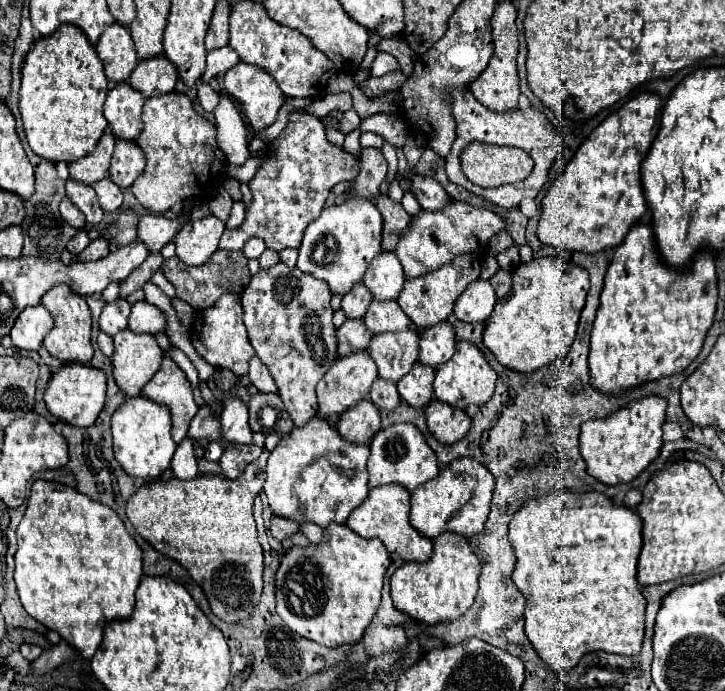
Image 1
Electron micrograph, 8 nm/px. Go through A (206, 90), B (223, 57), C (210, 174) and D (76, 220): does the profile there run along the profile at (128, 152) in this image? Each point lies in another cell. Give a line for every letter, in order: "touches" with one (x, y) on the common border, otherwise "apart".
A: apart
B: apart
C: touches (145, 162)
D: apart

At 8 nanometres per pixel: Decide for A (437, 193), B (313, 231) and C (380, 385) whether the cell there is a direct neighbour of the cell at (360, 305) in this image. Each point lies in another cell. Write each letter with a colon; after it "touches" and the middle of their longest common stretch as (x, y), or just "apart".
A: apart
B: touches (352, 287)
C: apart

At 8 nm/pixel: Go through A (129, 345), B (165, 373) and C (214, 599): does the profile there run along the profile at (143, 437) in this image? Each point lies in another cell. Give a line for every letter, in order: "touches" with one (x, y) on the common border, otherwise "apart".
A: touches (135, 396)
B: touches (169, 413)
C: touches (149, 481)

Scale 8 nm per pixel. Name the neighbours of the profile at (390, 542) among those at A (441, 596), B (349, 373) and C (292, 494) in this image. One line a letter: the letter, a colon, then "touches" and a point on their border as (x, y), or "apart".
A: touches (422, 561)
B: apart
C: touches (357, 506)

